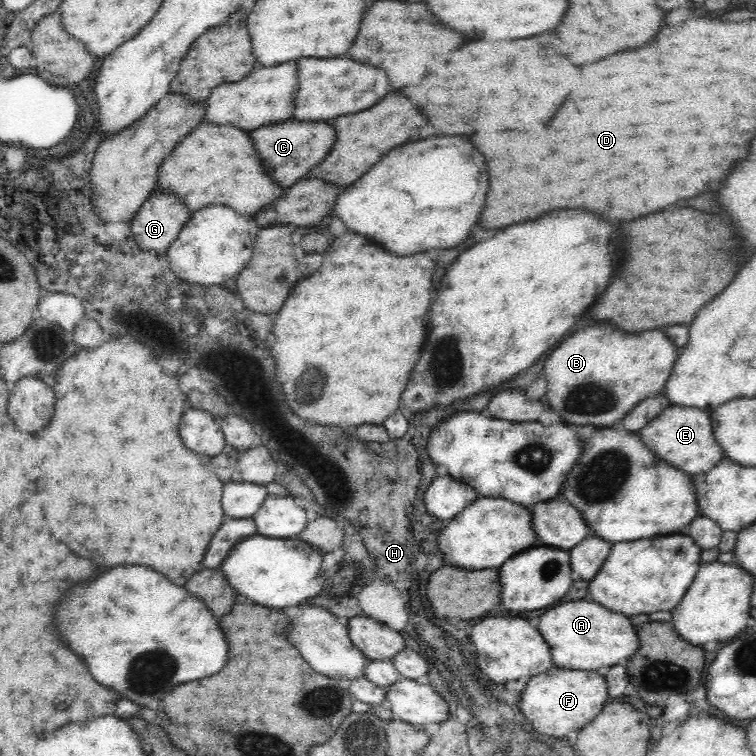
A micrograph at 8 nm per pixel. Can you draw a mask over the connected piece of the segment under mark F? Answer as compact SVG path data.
M552 666L526 682L520 694L520 711L524 712L524 716L534 726L536 732L560 738L574 736L582 730L598 716L607 700L609 700L608 687L602 672L560 669Z

